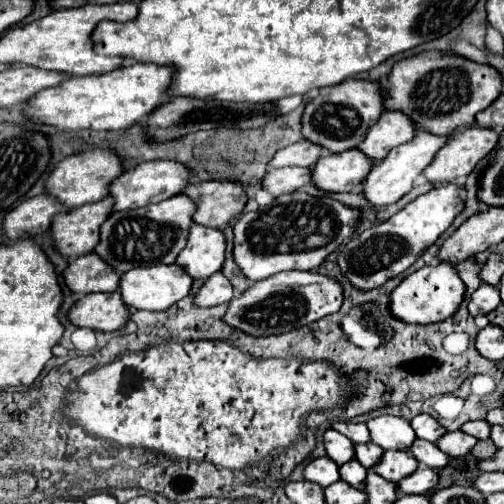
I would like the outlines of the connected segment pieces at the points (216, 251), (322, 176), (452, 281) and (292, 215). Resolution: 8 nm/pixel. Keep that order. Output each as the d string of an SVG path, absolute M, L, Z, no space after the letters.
M193 225L187 247L177 257L177 263L183 265L193 279L205 281L213 273L221 271L225 263L225 249L227 249L227 241L221 229Z
M359 149L329 153L323 155L313 167L313 183L329 193L349 191L353 185L361 183L361 179L369 175L373 165L375 161Z
M441 261L435 267L423 267L405 277L391 293L391 313L405 323L437 323L451 317L461 305L465 295L465 283L461 281L453 263Z
M293 191L277 197L269 207L255 213L243 213L235 223L233 257L245 277L251 281L267 279L289 269L315 271L319 265L351 239L357 229L361 211L333 199L329 193L315 197L303 191Z

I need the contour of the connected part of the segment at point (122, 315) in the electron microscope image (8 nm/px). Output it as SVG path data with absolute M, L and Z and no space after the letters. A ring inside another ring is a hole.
M117 291L89 293L73 305L73 309L69 311L69 319L77 327L119 331L129 321L129 307Z

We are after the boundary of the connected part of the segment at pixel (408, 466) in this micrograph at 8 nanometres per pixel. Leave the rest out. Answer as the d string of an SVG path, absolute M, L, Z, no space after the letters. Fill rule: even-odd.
M385 451L385 455L381 457L381 465L373 469L389 481L399 481L415 473L417 467L419 467L419 461L409 451Z

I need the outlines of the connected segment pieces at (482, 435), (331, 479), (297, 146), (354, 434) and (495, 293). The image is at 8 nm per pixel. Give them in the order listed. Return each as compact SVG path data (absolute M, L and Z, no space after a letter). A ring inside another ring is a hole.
M469 421L461 427L461 431L477 437L477 439L487 439L491 435L491 425L487 421Z
M317 457L305 467L305 479L319 483L321 487L329 487L341 479L337 463L333 463L329 457Z
M307 139L299 141L299 143L293 143L285 149L279 149L275 153L275 157L271 159L271 167L285 167L285 165L301 165L301 167L311 167L317 163L317 159L321 157L323 153L323 147L317 145L317 143L311 143Z
M339 421L339 423L333 423L333 429L337 429L343 435L347 435L353 443L369 443L371 441L369 429L367 429L365 423L345 423L345 421Z
M483 283L483 285L471 295L469 313L471 313L473 317L477 317L477 315L487 315L487 313L491 313L499 303L501 303L499 289Z

